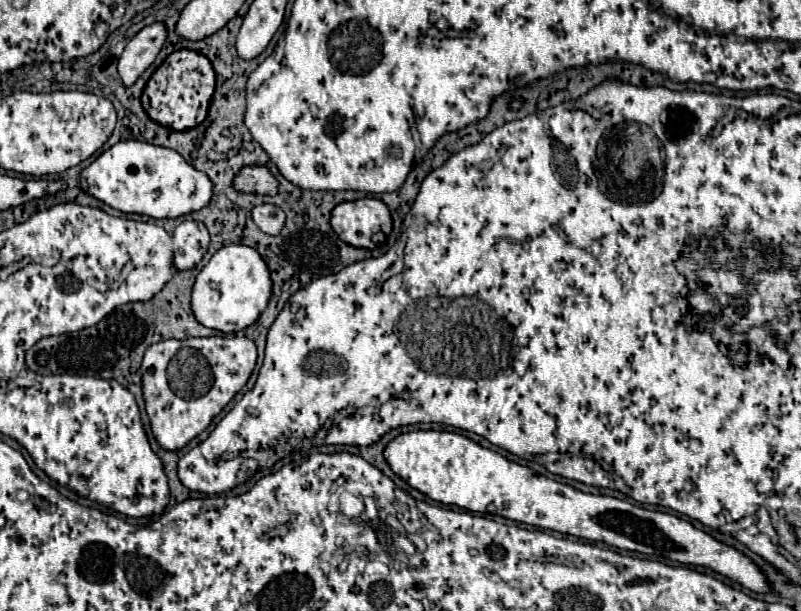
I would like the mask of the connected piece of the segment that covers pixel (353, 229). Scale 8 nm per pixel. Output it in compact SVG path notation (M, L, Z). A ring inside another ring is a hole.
M362 198L354 202L342 202L332 210L332 230L338 238L354 248L374 250L372 236L392 232L392 218L388 206L378 198Z

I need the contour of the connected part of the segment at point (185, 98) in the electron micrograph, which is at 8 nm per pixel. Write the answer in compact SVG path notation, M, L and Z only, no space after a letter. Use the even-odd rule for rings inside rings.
M178 50L172 52L146 82L142 90L142 106L154 122L172 130L188 130L204 122L214 94L214 84L216 76L204 54L194 50Z

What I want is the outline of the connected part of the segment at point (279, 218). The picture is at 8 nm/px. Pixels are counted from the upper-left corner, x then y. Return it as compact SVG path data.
M262 204L252 210L252 220L268 236L280 234L280 230L284 228L284 218L286 218L286 214L274 204Z

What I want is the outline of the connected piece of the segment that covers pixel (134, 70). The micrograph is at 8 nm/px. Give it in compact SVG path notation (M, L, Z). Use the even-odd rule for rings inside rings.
M154 22L142 28L124 48L122 58L118 62L120 78L126 86L132 86L136 78L156 60L160 48L166 40L166 26L162 22Z

